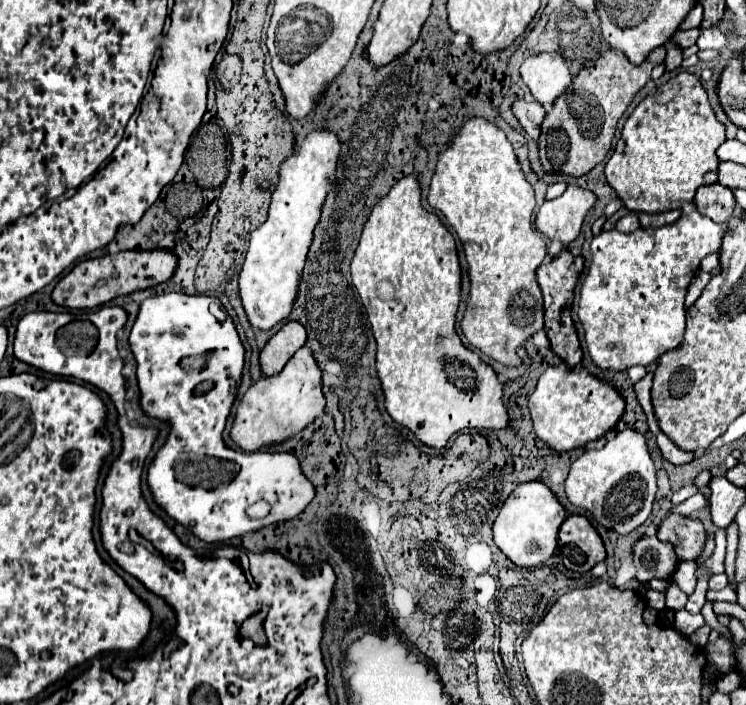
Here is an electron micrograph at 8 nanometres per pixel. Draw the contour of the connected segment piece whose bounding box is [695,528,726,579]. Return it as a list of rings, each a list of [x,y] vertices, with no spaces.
[[[719,528],[716,529],[714,534],[715,549],[705,562],[698,564],[695,574],[697,579],[700,579],[706,572],[710,575],[725,572],[724,560],[726,556],[726,530]]]

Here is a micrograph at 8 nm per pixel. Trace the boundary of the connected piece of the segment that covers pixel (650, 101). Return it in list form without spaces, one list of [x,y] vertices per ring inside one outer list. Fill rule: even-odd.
[[[678,72],[628,116],[620,144],[606,164],[606,180],[632,212],[682,208],[700,186],[718,180],[716,150],[724,140],[726,126],[716,118],[706,88],[694,74]]]

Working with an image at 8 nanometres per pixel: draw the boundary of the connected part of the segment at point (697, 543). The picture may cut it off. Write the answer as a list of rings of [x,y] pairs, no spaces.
[[[670,512],[658,528],[658,538],[672,542],[680,560],[696,560],[704,546],[706,530],[698,518]]]

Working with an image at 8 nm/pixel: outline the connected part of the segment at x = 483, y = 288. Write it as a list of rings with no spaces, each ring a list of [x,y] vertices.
[[[484,118],[468,120],[454,140],[450,140],[448,150],[438,158],[428,202],[438,208],[446,216],[448,224],[456,230],[468,260],[470,302],[462,318],[464,336],[474,348],[482,350],[496,362],[504,366],[522,366],[518,348],[532,334],[544,328],[544,306],[542,292],[536,282],[536,268],[546,258],[546,242],[532,230],[532,212],[536,206],[534,188],[526,180],[526,174],[522,172],[518,156],[506,134]]]

